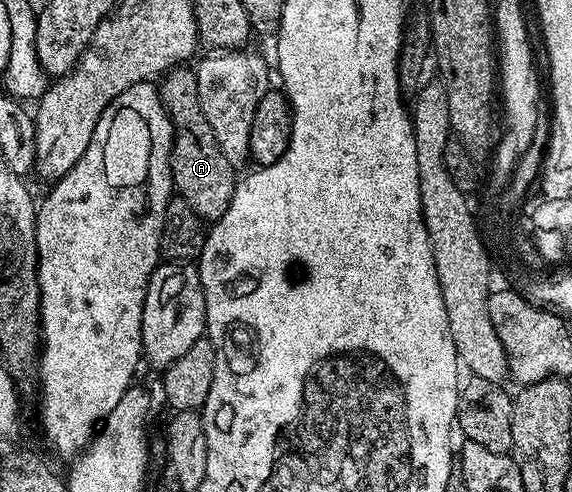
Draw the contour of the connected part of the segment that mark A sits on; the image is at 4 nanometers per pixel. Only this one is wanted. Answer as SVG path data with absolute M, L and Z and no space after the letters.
M174 68L165 75L166 87L161 87L162 105L170 115L174 129L174 149L169 171L174 177L174 190L204 220L216 220L224 216L228 204L234 195L236 185L235 167L220 152L220 144L216 144L216 136L212 136L212 128L208 128L208 120L204 120L204 112L198 99L198 75L193 69Z

